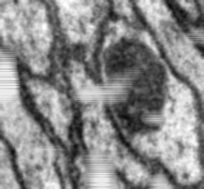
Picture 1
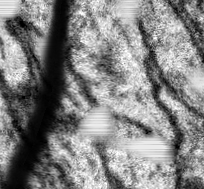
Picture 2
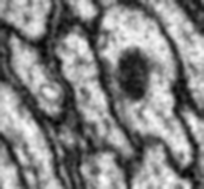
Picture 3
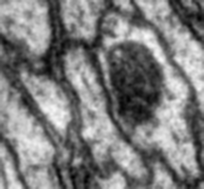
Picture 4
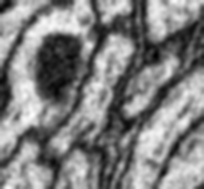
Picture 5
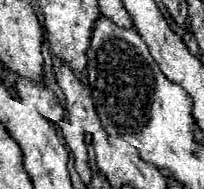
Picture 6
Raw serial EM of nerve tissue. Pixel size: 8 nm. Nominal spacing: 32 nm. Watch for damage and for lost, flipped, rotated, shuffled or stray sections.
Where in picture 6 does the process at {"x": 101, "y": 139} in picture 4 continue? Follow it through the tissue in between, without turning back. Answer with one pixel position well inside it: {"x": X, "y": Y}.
{"x": 116, "y": 155}

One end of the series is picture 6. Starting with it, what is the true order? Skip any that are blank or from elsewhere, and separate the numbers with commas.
6, 1, 4, 5, 3, 2

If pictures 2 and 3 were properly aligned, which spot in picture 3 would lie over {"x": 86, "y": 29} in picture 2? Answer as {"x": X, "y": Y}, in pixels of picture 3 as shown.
{"x": 110, "y": 42}

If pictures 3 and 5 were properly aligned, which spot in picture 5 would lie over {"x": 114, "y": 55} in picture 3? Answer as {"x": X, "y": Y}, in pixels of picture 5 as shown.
{"x": 78, "y": 45}

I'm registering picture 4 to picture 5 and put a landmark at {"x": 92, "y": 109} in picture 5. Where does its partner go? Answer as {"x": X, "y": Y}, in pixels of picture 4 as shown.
{"x": 96, "y": 118}

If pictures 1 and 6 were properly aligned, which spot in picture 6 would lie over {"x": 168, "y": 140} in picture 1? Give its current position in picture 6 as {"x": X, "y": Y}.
{"x": 156, "y": 137}

